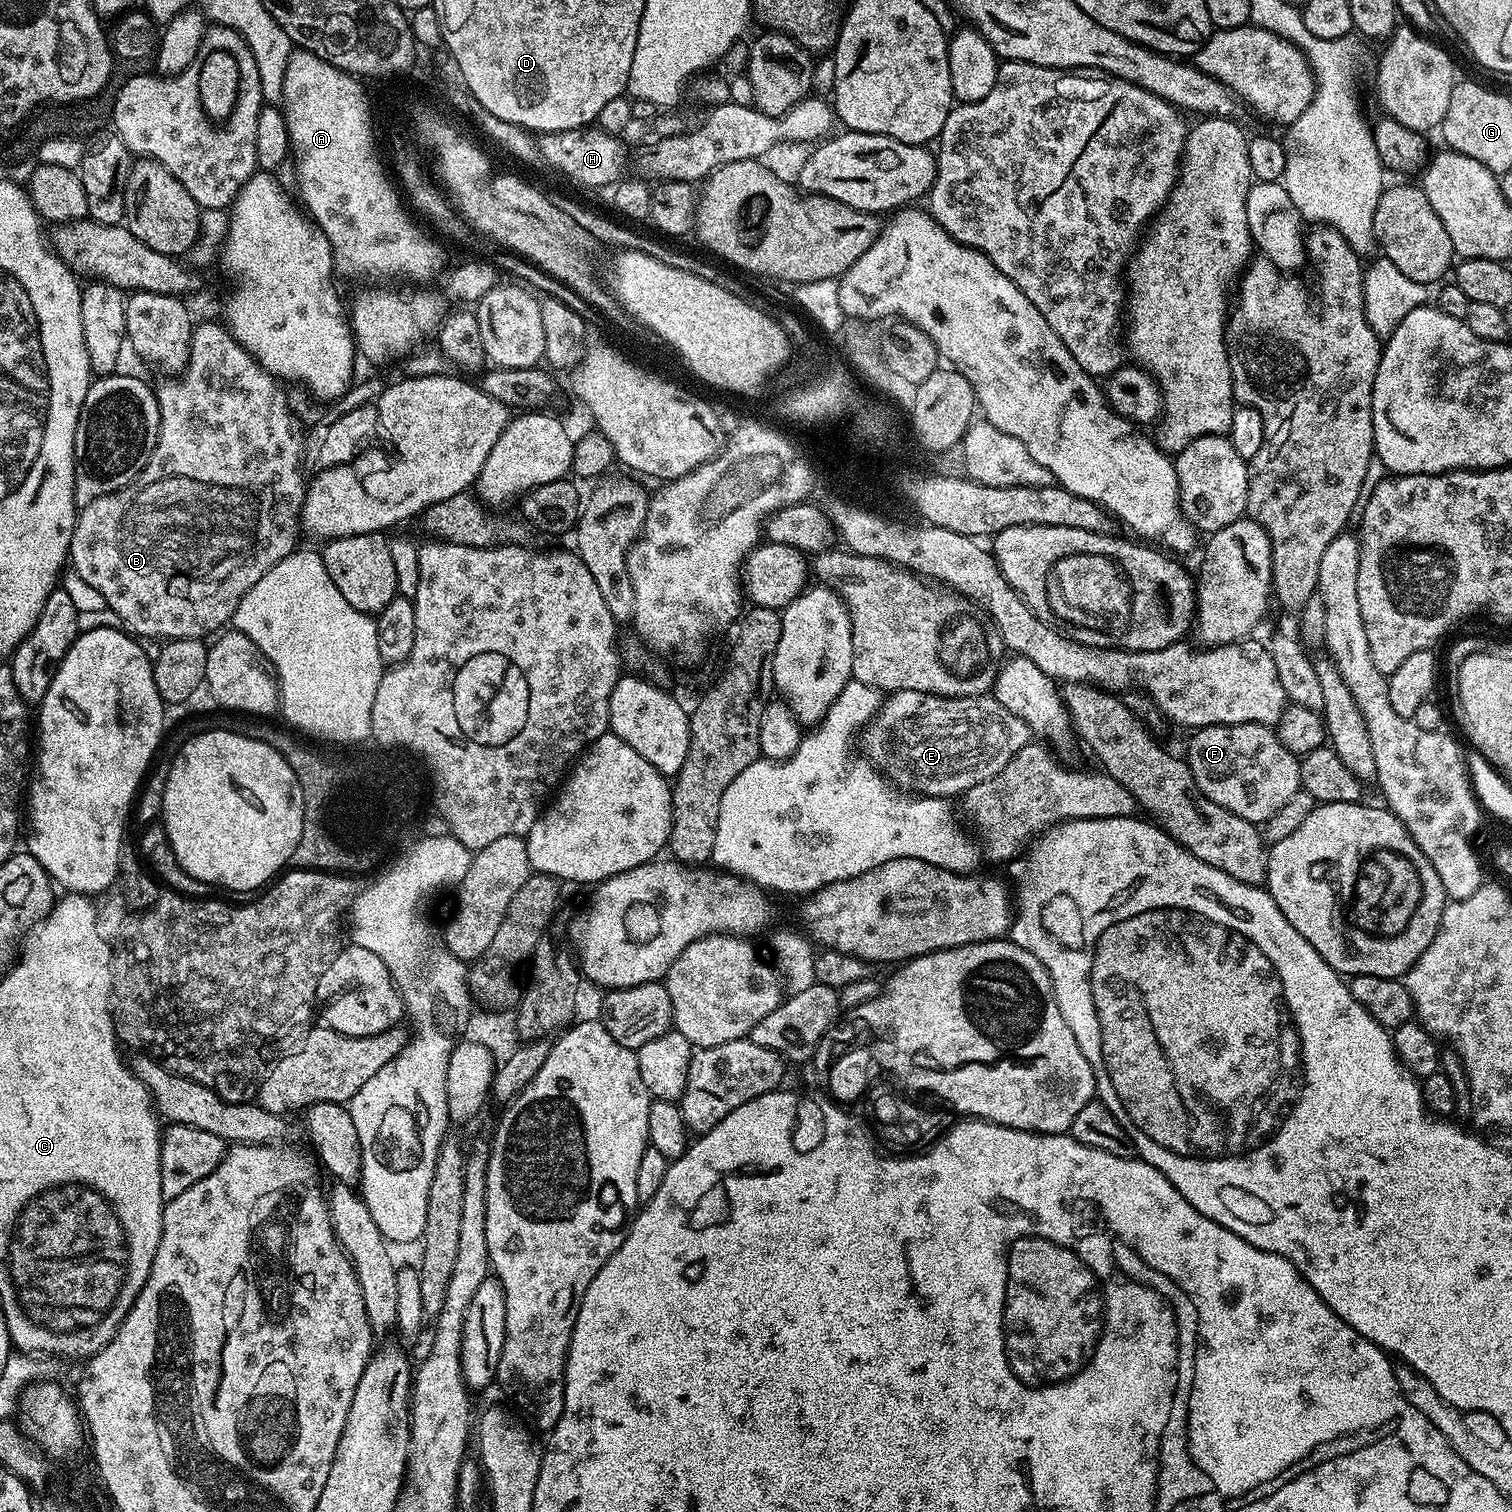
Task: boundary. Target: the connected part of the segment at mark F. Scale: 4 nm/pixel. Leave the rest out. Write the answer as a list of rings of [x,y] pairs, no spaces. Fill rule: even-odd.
[[[1215,724],[1191,733],[1185,759],[1201,795],[1255,824],[1273,817],[1301,789],[1300,760],[1264,724]]]

